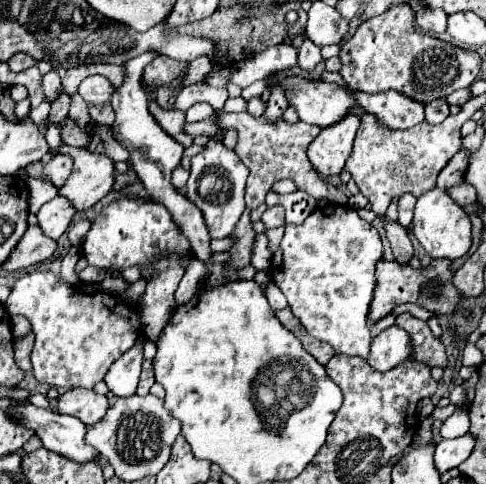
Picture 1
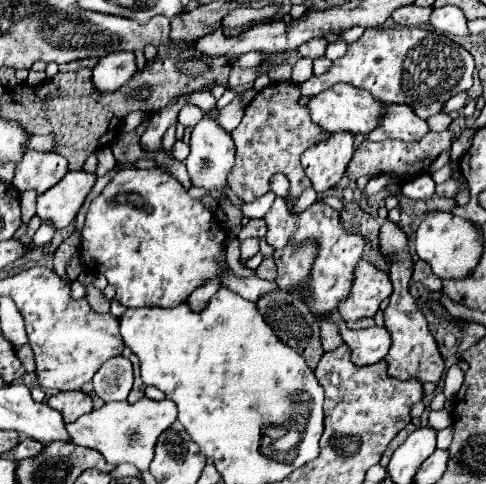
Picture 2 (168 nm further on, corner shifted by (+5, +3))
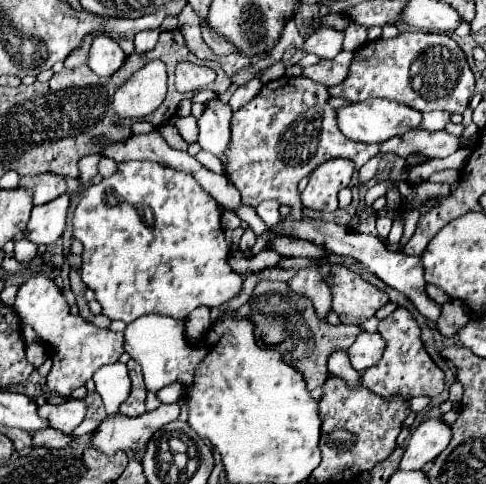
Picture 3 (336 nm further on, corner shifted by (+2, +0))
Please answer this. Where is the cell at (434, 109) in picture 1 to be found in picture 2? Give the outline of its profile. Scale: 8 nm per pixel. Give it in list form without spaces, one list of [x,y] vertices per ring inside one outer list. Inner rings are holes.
[[[438,113],[438,115],[432,115],[430,119],[426,119],[426,123],[428,123],[428,127],[432,131],[444,131],[444,129],[450,127],[452,117],[450,115],[444,115],[444,113]]]

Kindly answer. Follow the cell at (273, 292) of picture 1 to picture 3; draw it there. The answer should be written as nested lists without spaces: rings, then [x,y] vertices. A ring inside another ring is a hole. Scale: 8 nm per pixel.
[[[123,162],[117,176],[89,186],[73,214],[73,234],[85,246],[81,258],[81,278],[95,290],[103,314],[111,320],[133,322],[143,314],[165,314],[187,318],[197,306],[221,306],[239,296],[243,276],[229,262],[229,244],[219,222],[217,202],[193,176],[177,172],[157,162]]]

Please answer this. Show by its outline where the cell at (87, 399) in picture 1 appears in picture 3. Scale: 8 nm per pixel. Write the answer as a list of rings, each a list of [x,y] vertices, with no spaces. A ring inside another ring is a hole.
[[[69,398],[63,404],[45,402],[39,408],[39,416],[51,420],[53,428],[63,430],[67,434],[71,434],[85,420],[85,414],[87,414],[85,400],[75,400],[75,398]]]

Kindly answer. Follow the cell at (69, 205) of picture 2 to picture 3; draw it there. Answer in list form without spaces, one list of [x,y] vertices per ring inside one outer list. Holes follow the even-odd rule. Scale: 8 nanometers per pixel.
[[[65,192],[47,204],[33,206],[31,220],[27,224],[27,238],[35,244],[55,244],[65,230],[69,204],[69,192]]]

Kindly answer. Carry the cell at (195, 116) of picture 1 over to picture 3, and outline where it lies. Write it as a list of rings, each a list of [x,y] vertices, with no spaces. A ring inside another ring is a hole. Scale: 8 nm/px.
[[[193,116],[179,118],[177,128],[179,128],[181,136],[183,136],[187,142],[197,142],[197,120],[195,120]]]

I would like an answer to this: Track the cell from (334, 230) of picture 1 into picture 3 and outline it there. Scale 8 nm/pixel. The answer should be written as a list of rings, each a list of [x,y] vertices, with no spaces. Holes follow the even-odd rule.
[[[267,200],[267,202],[261,202],[255,210],[257,210],[257,214],[261,216],[261,220],[263,220],[267,226],[271,226],[271,228],[279,226],[279,222],[281,222],[279,202],[275,202],[275,200]]]

